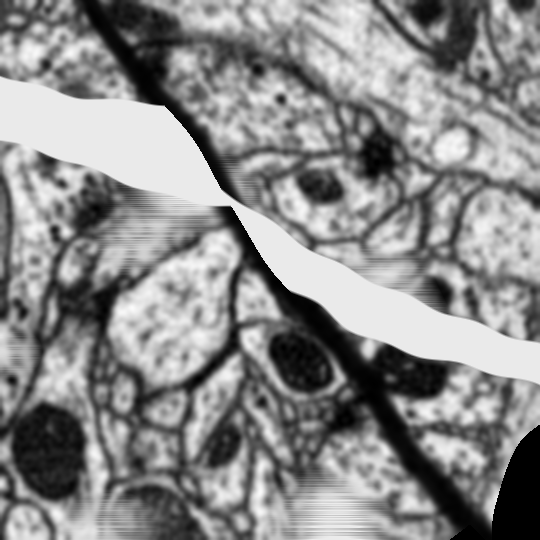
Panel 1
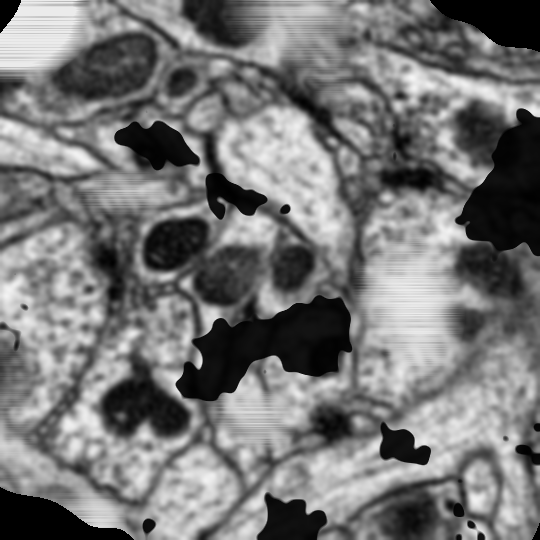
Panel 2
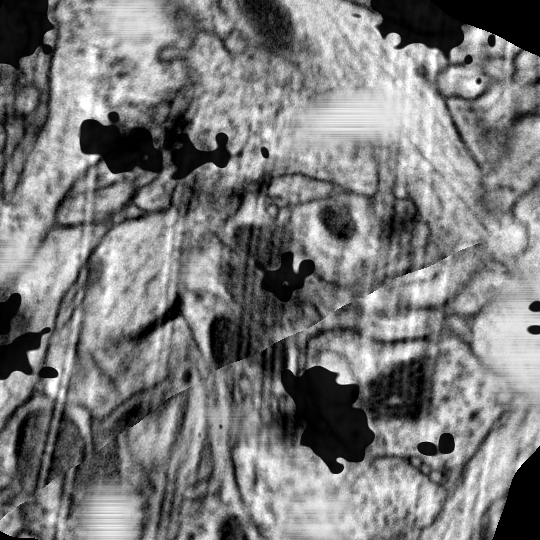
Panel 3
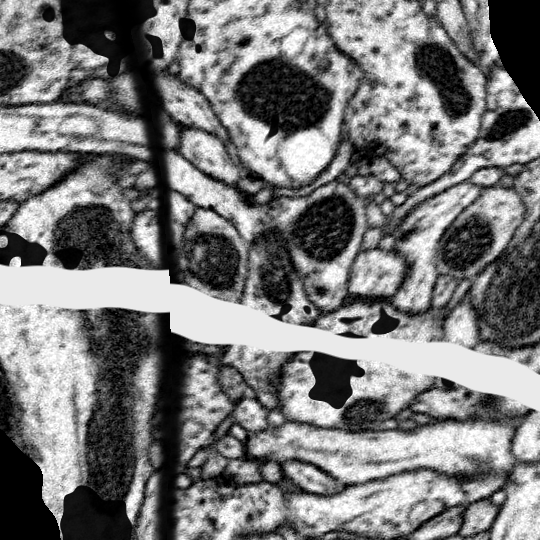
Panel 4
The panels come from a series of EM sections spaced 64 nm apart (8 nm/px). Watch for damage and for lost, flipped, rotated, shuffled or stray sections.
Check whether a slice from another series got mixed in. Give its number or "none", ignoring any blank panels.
none

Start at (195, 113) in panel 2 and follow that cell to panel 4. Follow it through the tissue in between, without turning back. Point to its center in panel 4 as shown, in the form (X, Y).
(421, 230)

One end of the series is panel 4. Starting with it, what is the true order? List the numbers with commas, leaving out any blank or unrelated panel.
4, 3, 1, 2

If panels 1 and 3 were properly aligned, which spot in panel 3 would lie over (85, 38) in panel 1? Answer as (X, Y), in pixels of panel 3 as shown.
(167, 18)

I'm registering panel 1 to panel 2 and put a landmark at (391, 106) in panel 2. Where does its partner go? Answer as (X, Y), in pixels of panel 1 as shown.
(68, 237)

